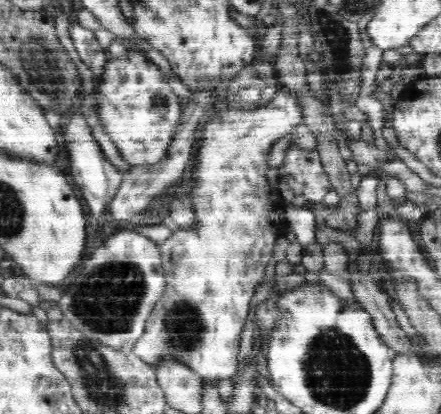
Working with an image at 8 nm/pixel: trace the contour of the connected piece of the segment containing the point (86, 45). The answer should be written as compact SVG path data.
M72 23L69 27L69 37L75 46L79 57L85 65L90 67L94 74L95 87L93 89L93 97L98 90L98 83L100 82L100 75L103 73L105 64L110 60L108 51L103 50L101 45L97 42L93 31L81 27L81 24Z

